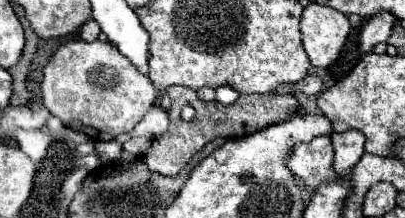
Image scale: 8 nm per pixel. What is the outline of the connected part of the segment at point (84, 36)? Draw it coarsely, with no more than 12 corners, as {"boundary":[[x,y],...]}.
{"boundary":[[92,21],[80,27],[80,39],[94,41],[100,33],[98,23]]}

